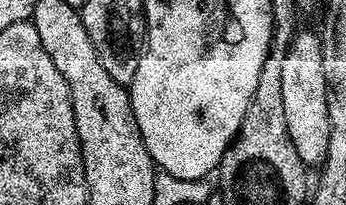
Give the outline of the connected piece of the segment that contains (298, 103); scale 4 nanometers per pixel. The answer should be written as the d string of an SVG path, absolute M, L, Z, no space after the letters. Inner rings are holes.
M300 29L291 42L281 68L281 92L285 99L285 124L289 124L289 140L297 148L304 167L322 167L329 148L329 104L323 71L323 39L318 33Z

